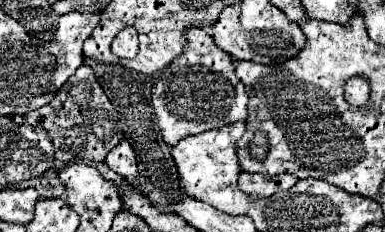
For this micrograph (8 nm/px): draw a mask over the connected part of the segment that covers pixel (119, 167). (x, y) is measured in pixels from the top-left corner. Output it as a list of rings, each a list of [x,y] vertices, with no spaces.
[[[121,141],[105,159],[105,163],[125,179],[135,179],[137,177],[137,155],[129,141]]]

